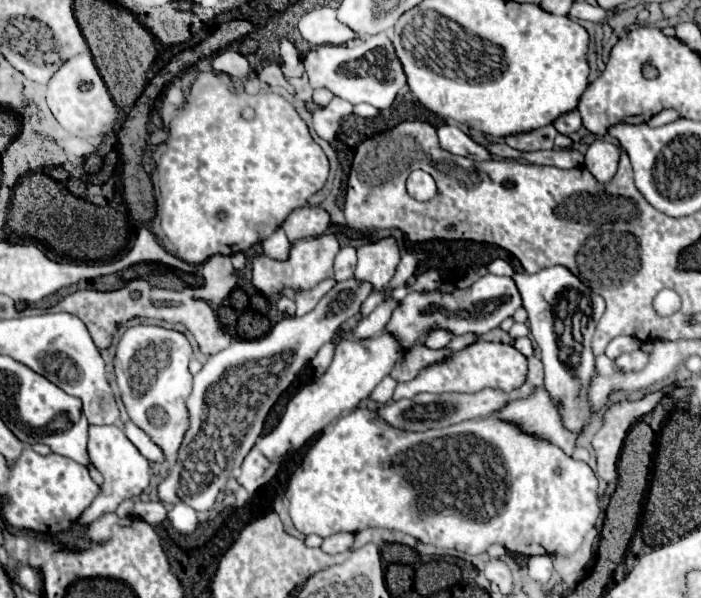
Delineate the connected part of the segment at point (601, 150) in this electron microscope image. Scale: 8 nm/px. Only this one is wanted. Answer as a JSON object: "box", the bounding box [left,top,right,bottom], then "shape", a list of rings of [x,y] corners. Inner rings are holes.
{"box":[584,140,620,184],"shape":[[[596,140],[590,144],[588,152],[586,152],[586,160],[584,166],[586,170],[590,170],[590,174],[606,184],[610,182],[610,178],[614,178],[616,168],[618,168],[618,158],[620,158],[620,150],[618,146],[614,146],[608,140]]]}

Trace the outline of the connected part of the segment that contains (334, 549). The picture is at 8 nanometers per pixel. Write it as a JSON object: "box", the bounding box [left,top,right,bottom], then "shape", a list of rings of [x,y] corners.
{"box":[320,532,356,554],"shape":[[[340,532],[340,534],[334,534],[334,536],[324,538],[324,542],[322,542],[320,548],[326,550],[326,554],[340,554],[340,552],[346,552],[346,550],[352,548],[354,538],[356,538],[356,534]]]}

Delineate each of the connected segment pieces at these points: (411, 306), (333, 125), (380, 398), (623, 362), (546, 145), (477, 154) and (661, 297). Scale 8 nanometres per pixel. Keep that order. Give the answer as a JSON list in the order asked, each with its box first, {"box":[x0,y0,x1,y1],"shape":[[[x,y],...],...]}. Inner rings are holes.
[{"box":[384,276,522,350],"shape":[[[482,276],[470,288],[454,288],[450,294],[442,294],[440,290],[434,292],[410,292],[404,300],[398,302],[390,322],[386,324],[384,332],[392,334],[400,348],[412,350],[414,346],[422,344],[422,338],[430,330],[450,330],[452,336],[464,334],[484,334],[500,326],[500,322],[512,316],[522,306],[520,292],[512,278],[506,276]]]},{"box":[312,104,352,142],"shape":[[[328,104],[324,108],[314,110],[314,118],[312,118],[312,128],[316,130],[316,134],[326,140],[326,142],[334,142],[338,126],[340,126],[340,118],[352,114],[352,104]]]},{"box":[370,376,394,404],"shape":[[[386,376],[386,378],[374,388],[374,394],[370,396],[370,400],[372,400],[372,402],[378,402],[378,404],[386,404],[386,402],[390,402],[390,398],[392,398],[392,390],[394,390],[394,386],[392,386],[392,376]]]},{"box":[614,350,648,372],"shape":[[[634,350],[630,354],[622,354],[614,360],[614,364],[620,368],[620,370],[626,370],[626,372],[638,372],[644,368],[644,364],[648,364],[648,356],[642,352],[642,350]]]},{"box":[506,124,556,150],"shape":[[[552,124],[542,126],[538,130],[530,130],[526,134],[512,134],[506,136],[506,144],[516,150],[550,150],[554,146],[556,128]]]},{"box":[438,124,492,162],"shape":[[[444,124],[438,128],[438,138],[440,138],[440,146],[452,154],[460,154],[466,158],[474,158],[476,162],[484,162],[490,160],[492,154],[478,142],[474,142],[464,130],[460,130],[458,126],[452,124]]]},{"box":[654,290,680,316],"shape":[[[662,290],[654,300],[654,308],[662,316],[674,314],[676,310],[680,310],[680,296],[674,290]]]}]

